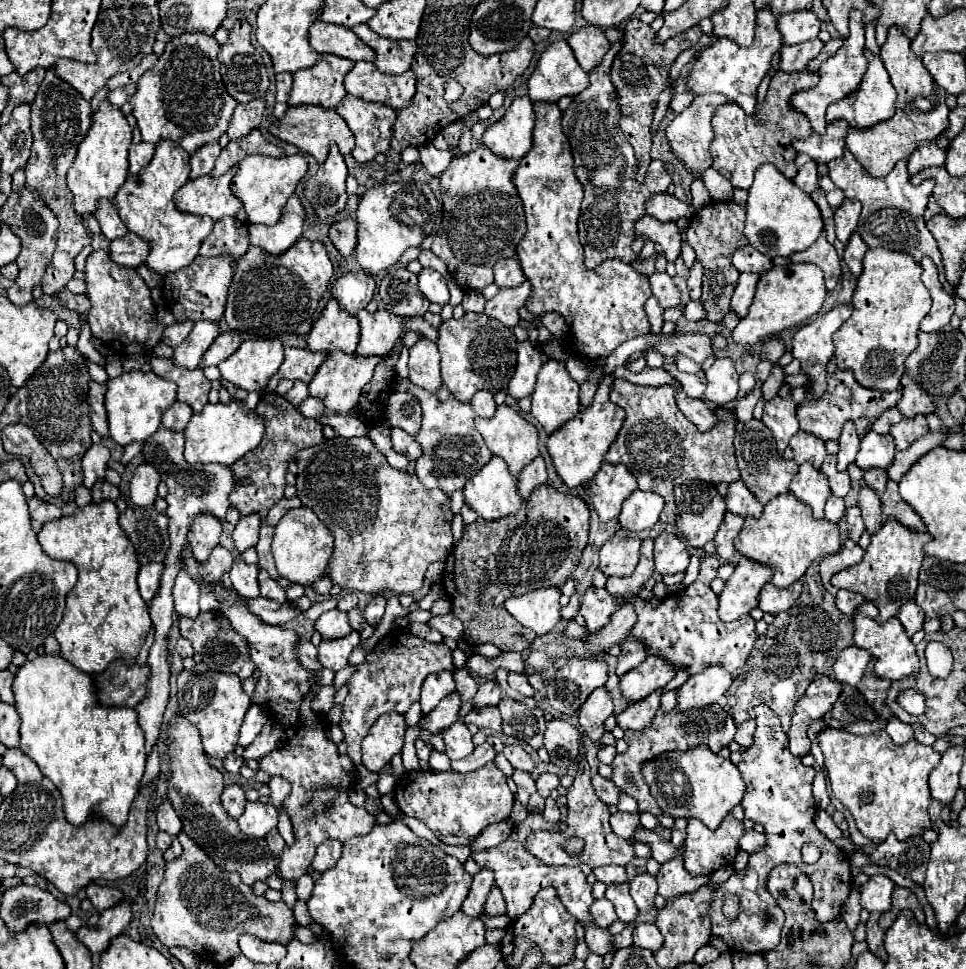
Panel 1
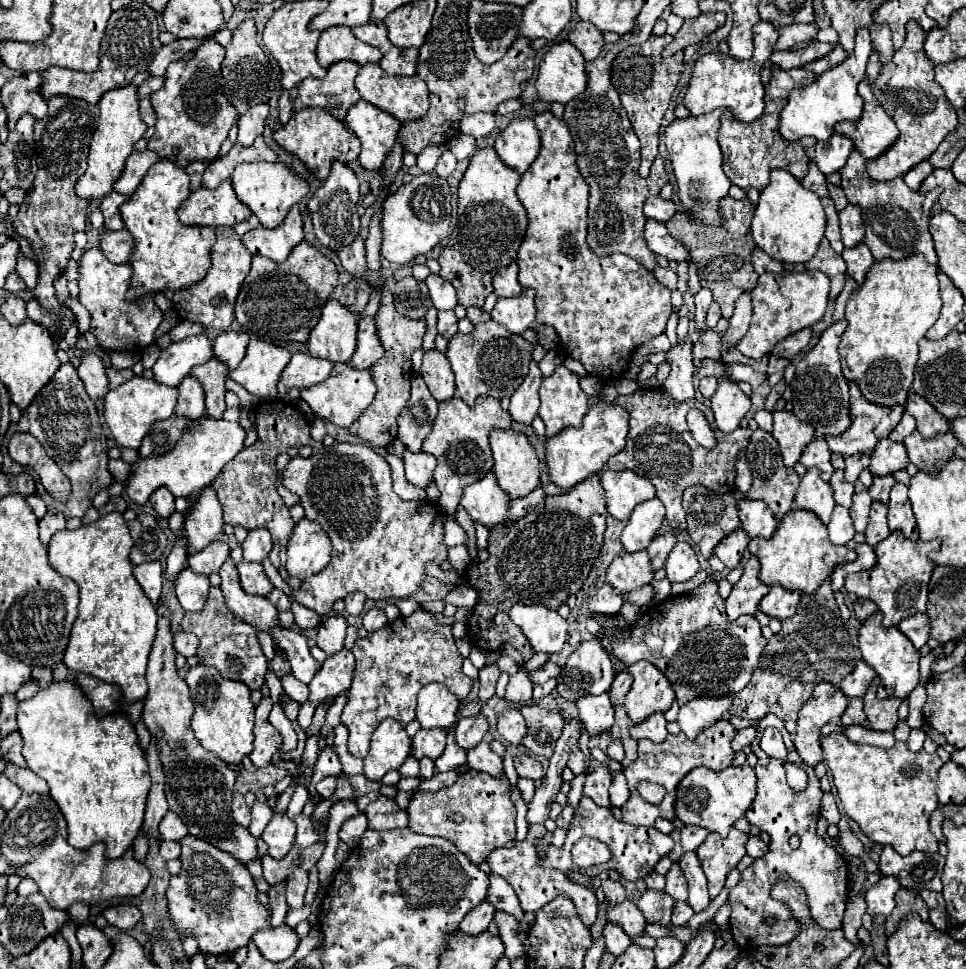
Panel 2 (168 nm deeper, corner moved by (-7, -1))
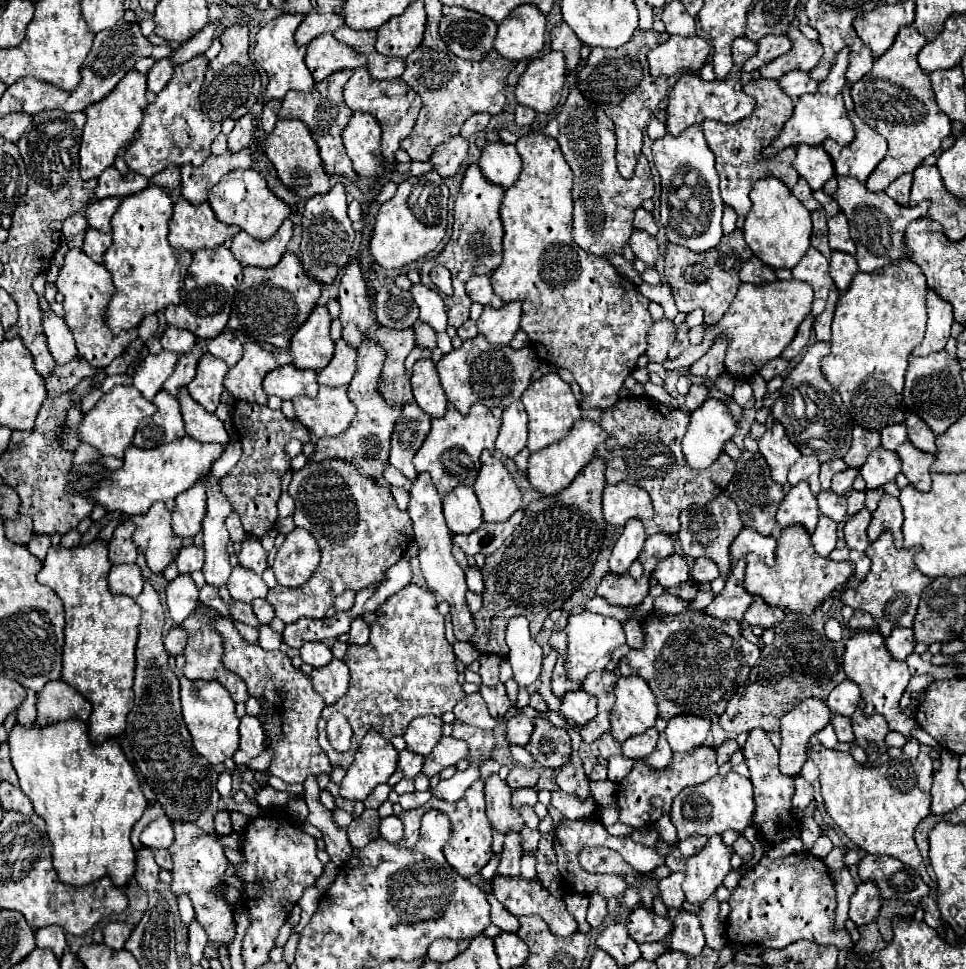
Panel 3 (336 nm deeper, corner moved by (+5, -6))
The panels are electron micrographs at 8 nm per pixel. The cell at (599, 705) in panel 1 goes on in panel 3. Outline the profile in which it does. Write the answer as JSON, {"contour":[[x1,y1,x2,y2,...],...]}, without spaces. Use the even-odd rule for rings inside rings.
{"contour":[[585,690,567,692,561,700,559,714,567,720,577,722,577,726,583,726,585,722,597,716,597,700,593,698,593,694,587,694]]}

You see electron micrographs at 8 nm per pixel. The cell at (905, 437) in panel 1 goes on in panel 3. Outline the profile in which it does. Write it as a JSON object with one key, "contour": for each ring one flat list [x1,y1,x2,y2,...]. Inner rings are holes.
{"contour":[[903,442,897,448,897,454,903,462,901,472,907,476,907,480,921,492,927,492,931,488,931,478,929,478,929,468,935,460,935,454,927,454,917,450,911,442]]}

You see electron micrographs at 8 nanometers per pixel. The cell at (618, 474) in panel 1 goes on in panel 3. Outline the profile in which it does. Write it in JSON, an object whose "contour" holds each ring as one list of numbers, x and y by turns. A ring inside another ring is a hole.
{"contour":[[619,482,603,490,603,516,611,526,623,526,629,518,653,518,651,498,643,488]]}

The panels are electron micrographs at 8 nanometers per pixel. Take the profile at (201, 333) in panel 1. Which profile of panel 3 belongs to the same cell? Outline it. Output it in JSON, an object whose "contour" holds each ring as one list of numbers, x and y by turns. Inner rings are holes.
{"contour":[[163,350,157,356,145,356,143,362,137,364,133,374,133,386,147,398,153,400,155,394,161,390,163,382,173,374,179,358,183,354]]}

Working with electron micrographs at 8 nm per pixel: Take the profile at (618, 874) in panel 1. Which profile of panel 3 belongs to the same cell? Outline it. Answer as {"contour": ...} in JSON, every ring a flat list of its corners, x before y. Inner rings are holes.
{"contour":[[591,894,589,896,589,912,587,912,587,922,593,928,599,928,603,924,603,920,607,918,607,902,605,898,601,898,601,894]]}

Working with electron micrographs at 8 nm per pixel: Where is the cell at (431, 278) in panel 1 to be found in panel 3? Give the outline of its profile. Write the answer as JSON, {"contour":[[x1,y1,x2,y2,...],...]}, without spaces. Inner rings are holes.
{"contour":[[415,284,409,290,421,310,421,320,427,322,429,326,435,328,435,332,445,332,447,328,447,316,445,316,445,308,443,308,443,298,427,288,425,284]]}

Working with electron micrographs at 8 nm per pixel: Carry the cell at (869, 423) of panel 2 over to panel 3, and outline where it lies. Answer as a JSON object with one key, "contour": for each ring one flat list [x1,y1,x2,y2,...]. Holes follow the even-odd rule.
{"contour":[[861,426,853,428,853,442,849,452,843,456,843,462,851,468,861,468,865,464,865,458,871,450,881,446,879,430,863,430]]}

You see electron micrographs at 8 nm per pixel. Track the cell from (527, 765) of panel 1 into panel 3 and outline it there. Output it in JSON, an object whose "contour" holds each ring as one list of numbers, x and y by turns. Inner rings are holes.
{"contour":[[513,766,507,776,507,784,515,788,535,788,539,780,539,774,535,768,525,768,525,766]]}

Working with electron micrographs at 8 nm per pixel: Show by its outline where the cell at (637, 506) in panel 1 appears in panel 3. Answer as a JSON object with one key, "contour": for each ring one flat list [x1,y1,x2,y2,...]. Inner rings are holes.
{"contour":[[631,518,621,536,617,538,615,546,613,546,613,552,611,552,611,560,609,560,609,566,611,566,611,572,613,574,625,574,627,568,637,560,641,548,643,548,643,542,645,542,645,526,639,518]]}

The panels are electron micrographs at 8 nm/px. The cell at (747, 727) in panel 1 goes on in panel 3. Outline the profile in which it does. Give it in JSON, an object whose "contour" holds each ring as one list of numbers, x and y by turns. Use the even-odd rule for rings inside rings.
{"contour":[[725,740,721,746,717,746,717,762,719,764,727,762,735,750,739,750,737,740]]}

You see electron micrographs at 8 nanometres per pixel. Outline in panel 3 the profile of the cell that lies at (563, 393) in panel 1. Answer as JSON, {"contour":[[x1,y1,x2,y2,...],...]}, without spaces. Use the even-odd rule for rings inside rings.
{"contour":[[549,372,545,376,541,376,539,380,533,380,529,384,529,388,523,392,521,402,529,414,529,444,527,448,531,452,537,452,557,440,563,440,573,422,581,418,581,408,571,392,571,386,567,382,563,382,555,372]]}

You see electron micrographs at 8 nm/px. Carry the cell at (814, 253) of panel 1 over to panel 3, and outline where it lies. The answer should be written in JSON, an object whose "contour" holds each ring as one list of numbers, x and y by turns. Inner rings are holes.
{"contour":[[809,248,807,254,803,256,803,260,791,272,793,272,795,280,803,280,803,282,809,282,813,286,815,298,813,298,811,314,819,316,825,308,829,286,833,284,833,280,829,276,829,260,819,250]]}

